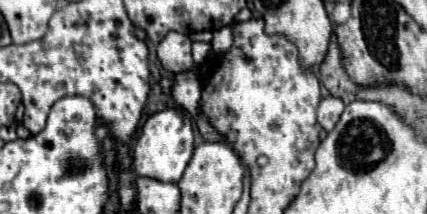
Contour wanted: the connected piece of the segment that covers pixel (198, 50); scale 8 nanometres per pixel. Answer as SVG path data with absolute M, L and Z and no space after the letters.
M192 43L192 57L194 57L194 63L204 63L206 57L208 57L208 51L210 51L210 43Z

